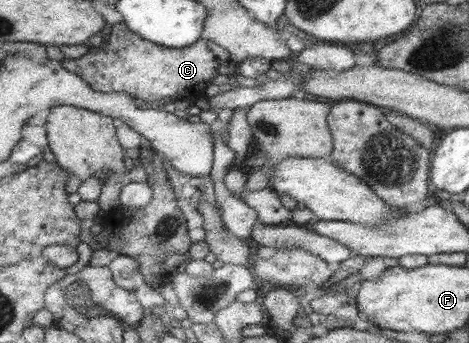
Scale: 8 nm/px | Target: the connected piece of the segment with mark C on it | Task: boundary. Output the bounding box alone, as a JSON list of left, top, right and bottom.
[64,21,230,103]

